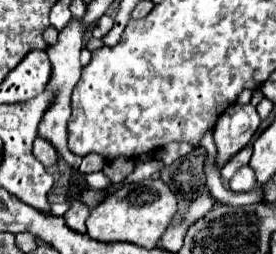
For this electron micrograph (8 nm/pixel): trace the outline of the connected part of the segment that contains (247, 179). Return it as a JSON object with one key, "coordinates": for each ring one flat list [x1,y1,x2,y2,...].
{"coordinates":[[243,166,235,172,235,176,231,178,231,190,233,192,245,192,249,188,255,188,255,172,251,172,251,166]]}

